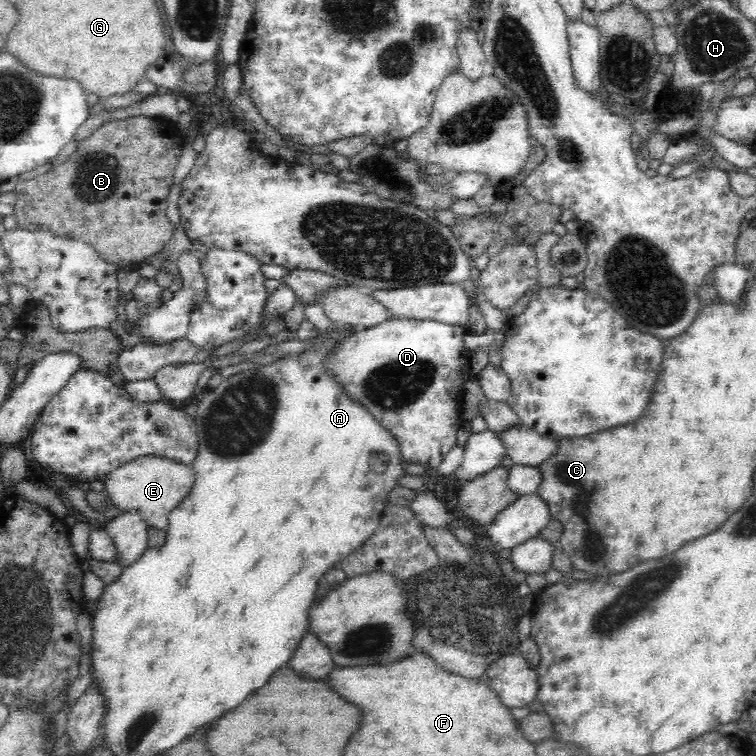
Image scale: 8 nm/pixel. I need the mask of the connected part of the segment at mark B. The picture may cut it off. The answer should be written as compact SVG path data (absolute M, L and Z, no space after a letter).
M139 115L104 122L104 124L94 130L90 136L79 142L77 149L66 158L66 162L59 163L60 166L52 168L48 174L34 176L31 180L18 179L16 187L13 190L17 198L15 203L16 210L14 210L17 228L31 231L50 230L56 231L56 233L60 233L60 235L82 237L82 239L86 239L88 243L92 243L95 250L98 251L101 256L104 256L107 262L117 264L120 270L129 269L133 263L144 263L148 257L159 254L161 250L164 250L164 247L170 242L175 231L174 224L170 222L170 218L168 218L168 214L166 214L167 198L171 185L173 184L174 169L177 166L182 150L184 150L184 142L185 138L183 138L175 122L168 123L161 118Z

